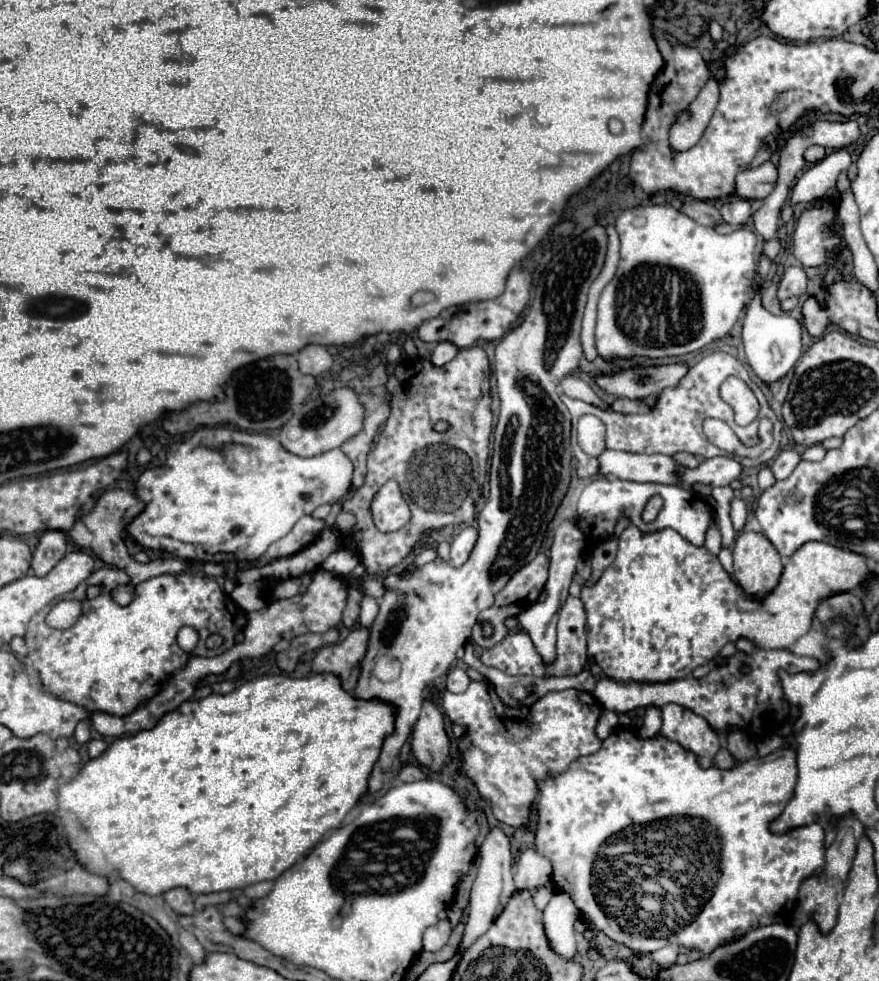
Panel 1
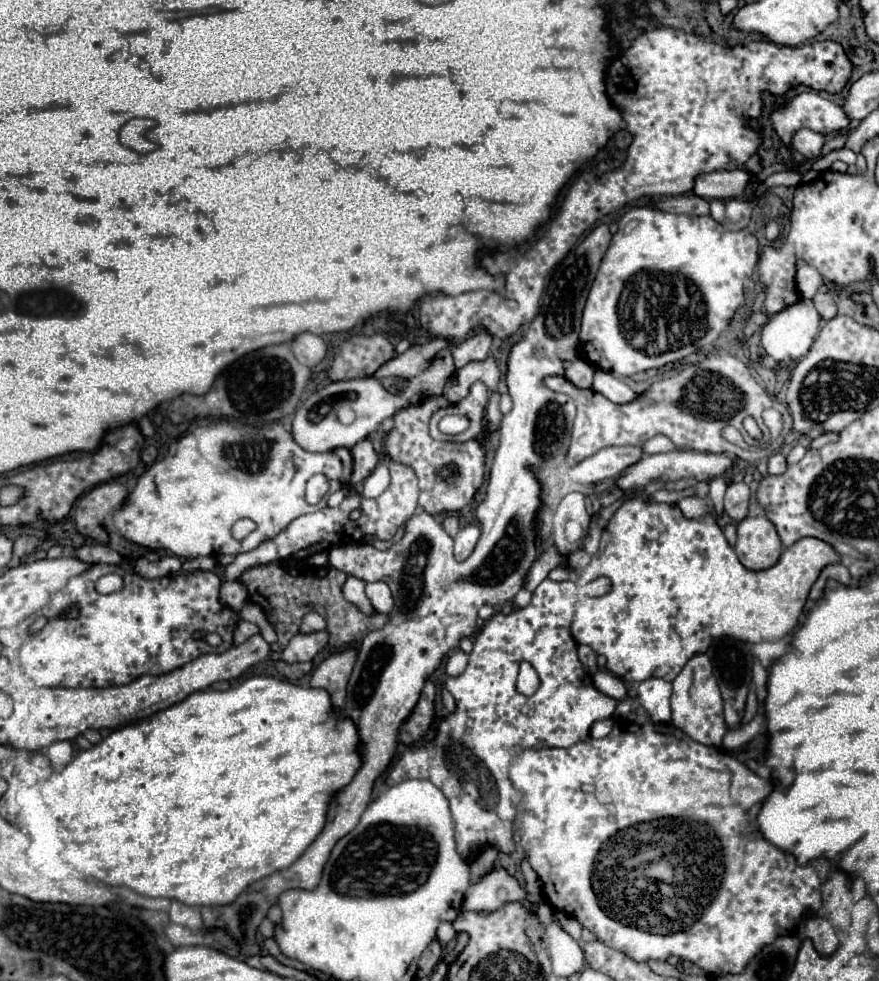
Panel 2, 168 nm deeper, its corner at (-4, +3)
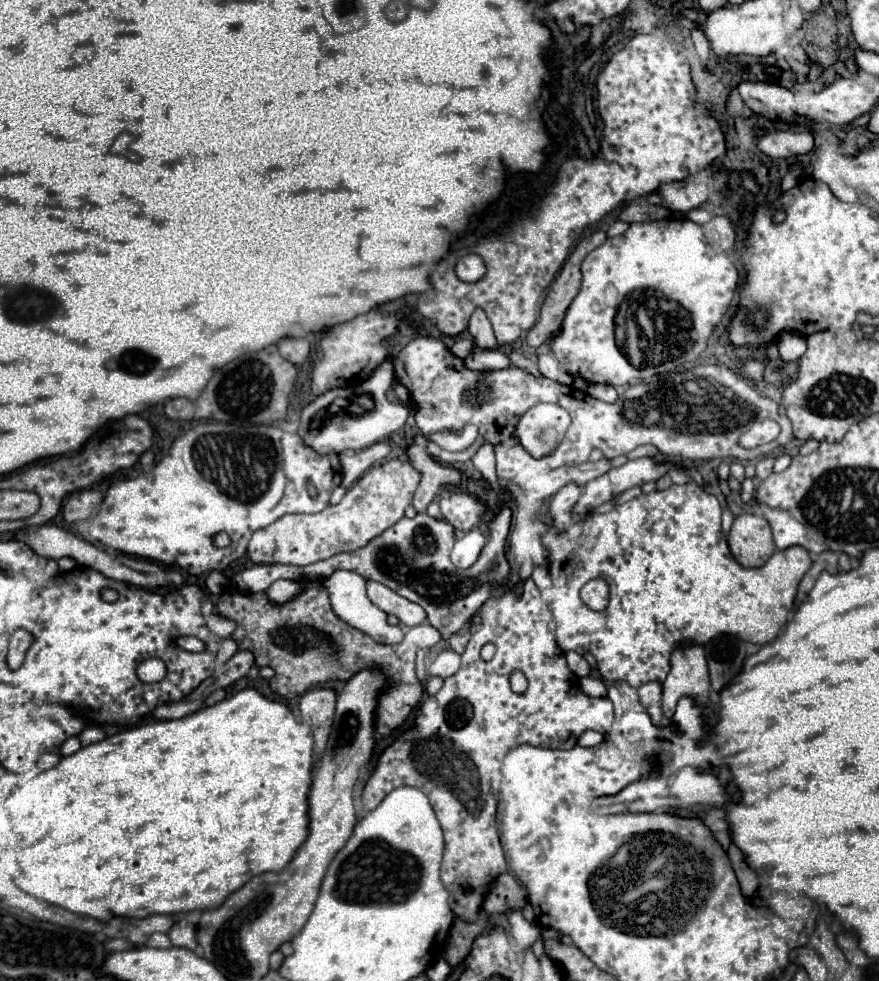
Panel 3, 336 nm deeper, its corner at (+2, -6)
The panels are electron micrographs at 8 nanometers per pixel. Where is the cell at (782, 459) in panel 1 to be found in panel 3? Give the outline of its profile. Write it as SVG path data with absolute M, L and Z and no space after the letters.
M770 456L762 458L762 460L756 464L756 478L758 478L758 480L766 480L766 478L772 474L772 464L774 464L774 460L772 460Z

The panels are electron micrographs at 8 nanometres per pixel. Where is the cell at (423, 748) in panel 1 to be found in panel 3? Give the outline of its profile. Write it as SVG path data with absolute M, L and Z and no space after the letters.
M318 582L308 584L298 598L282 606L272 606L264 592L224 592L218 598L216 610L222 618L236 622L236 630L230 638L238 644L238 650L252 652L258 668L270 666L276 672L270 680L270 688L282 698L302 696L312 686L330 682L332 678L348 678L348 666L378 668L386 682L392 682L392 686L386 684L384 692L380 694L380 710L374 714L376 732L382 736L388 736L394 728L398 728L408 718L412 706L418 706L422 698L422 684L416 678L414 664L416 650L438 644L442 638L432 624L424 622L410 628L400 644L378 644L364 632L342 622L332 612L328 592Z

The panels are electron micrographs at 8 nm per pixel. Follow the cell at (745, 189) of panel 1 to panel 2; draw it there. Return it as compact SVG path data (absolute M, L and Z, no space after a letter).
M746 169L704 173L696 179L694 193L704 199L722 199L722 201L736 199L748 187L750 177L752 177L752 173Z

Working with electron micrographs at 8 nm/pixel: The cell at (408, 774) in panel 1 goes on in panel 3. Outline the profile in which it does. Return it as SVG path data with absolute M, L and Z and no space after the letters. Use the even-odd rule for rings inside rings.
M532 578L524 580L524 590L520 596L516 596L516 586L500 594L492 594L478 614L482 618L482 624L472 632L470 642L462 652L460 670L454 676L446 678L444 686L420 704L414 726L402 732L380 754L378 764L362 792L362 804L366 810L374 810L384 800L384 796L398 786L416 786L428 796L446 840L440 880L450 892L452 912L462 922L474 922L478 918L480 906L488 896L492 882L506 872L506 860L496 828L500 766L506 752L520 744L566 750L570 748L570 736L574 748L582 732L596 730L600 734L606 734L614 720L614 708L608 698L592 698L580 690L578 676L568 668L566 656L556 644L554 616L548 604L540 598L540 592ZM486 642L496 644L496 656L490 662L484 662L480 658L480 648ZM512 670L520 670L528 678L528 690L524 694L512 692Z

